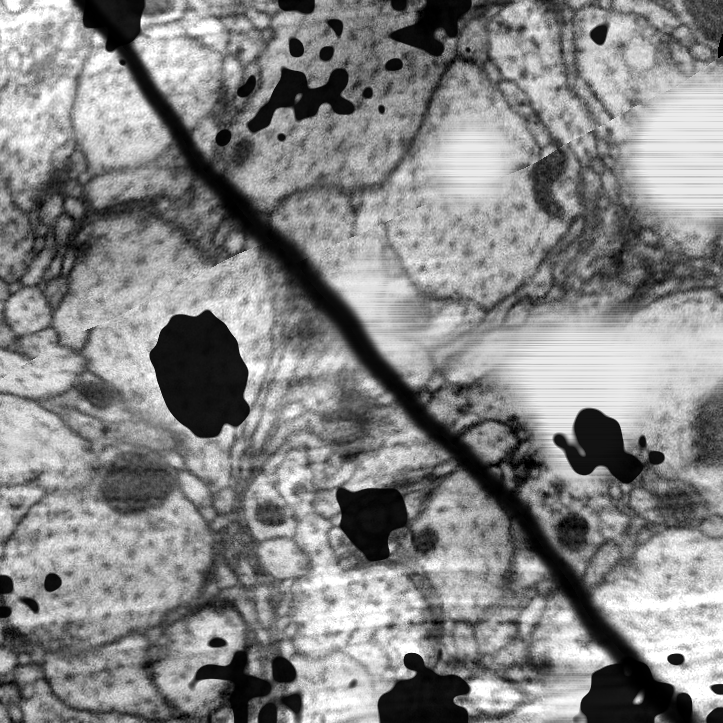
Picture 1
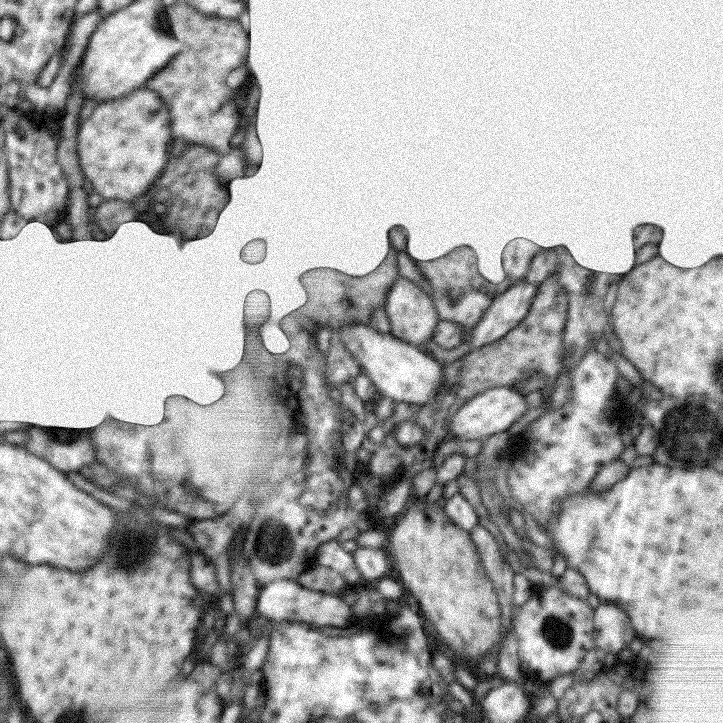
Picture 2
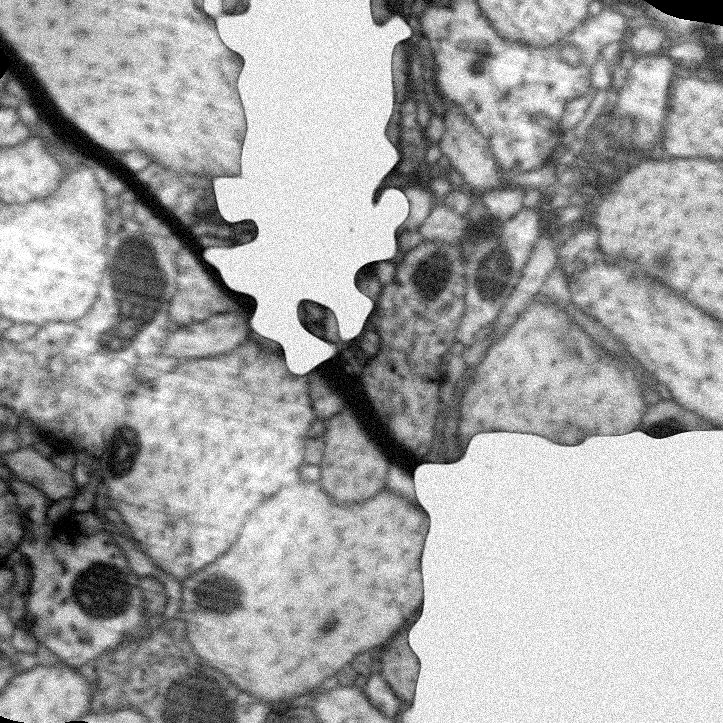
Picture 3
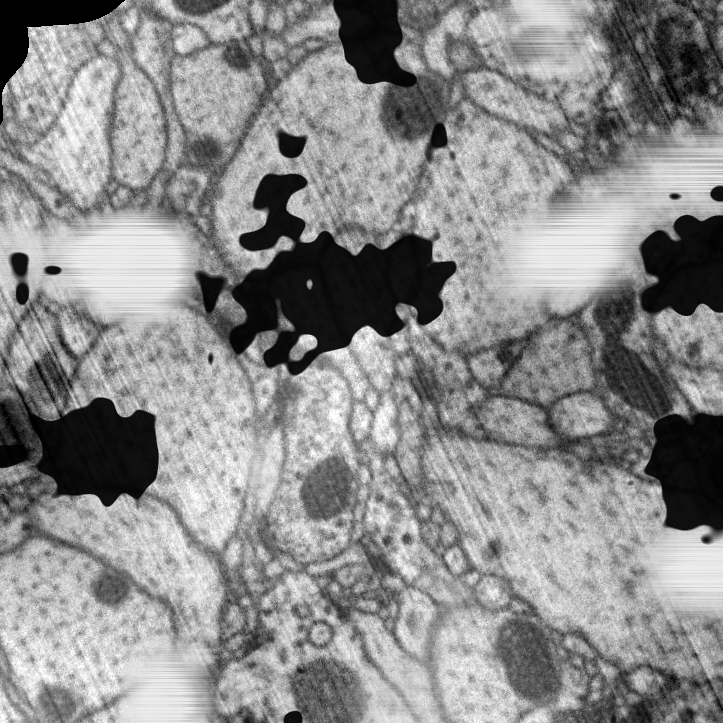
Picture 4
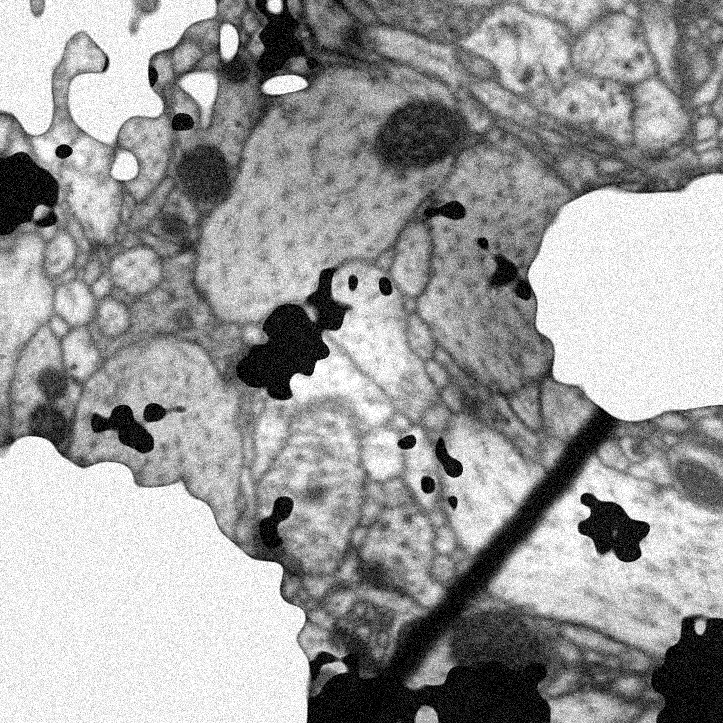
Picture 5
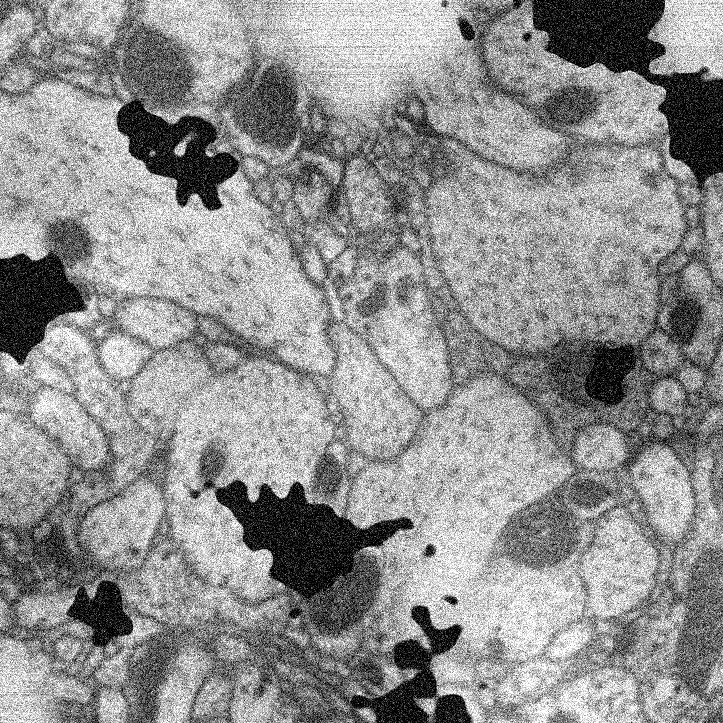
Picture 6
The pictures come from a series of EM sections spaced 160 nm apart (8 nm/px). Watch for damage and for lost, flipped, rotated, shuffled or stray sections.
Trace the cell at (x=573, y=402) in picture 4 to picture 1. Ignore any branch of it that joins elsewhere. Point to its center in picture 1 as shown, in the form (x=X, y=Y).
(x=484, y=446)

